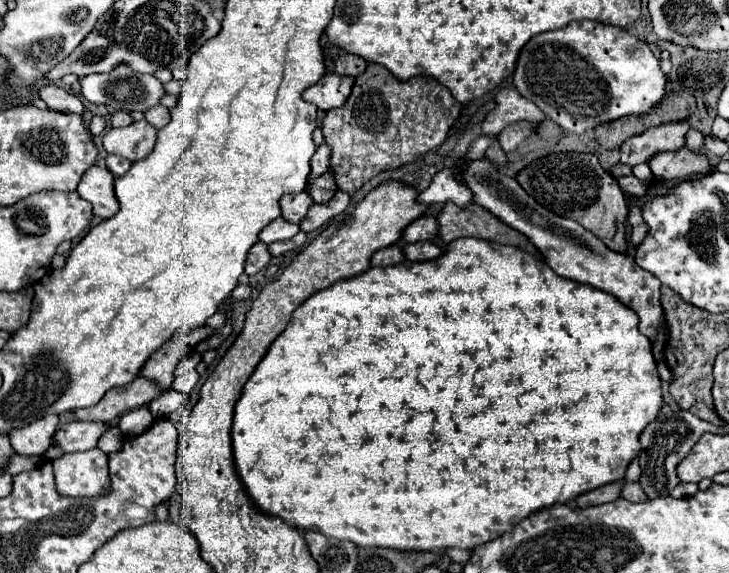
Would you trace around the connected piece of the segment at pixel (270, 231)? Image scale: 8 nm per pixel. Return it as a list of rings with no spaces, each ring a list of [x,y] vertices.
[[[276,217],[276,221],[272,221],[270,227],[266,227],[266,231],[260,233],[260,241],[268,243],[268,245],[274,241],[286,241],[286,239],[294,237],[298,231],[300,231],[300,225],[290,225],[282,217]]]

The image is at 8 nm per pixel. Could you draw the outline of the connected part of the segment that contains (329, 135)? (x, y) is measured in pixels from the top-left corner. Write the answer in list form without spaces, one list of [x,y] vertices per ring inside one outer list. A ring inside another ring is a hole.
[[[368,63],[366,71],[358,75],[348,101],[338,109],[330,109],[322,123],[324,141],[332,147],[330,167],[336,173],[338,189],[352,195],[374,175],[410,163],[438,147],[460,111],[462,105],[434,77],[400,81],[386,67]]]

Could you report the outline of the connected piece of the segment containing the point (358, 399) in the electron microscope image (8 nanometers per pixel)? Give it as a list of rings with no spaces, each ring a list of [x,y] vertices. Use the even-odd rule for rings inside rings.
[[[466,237],[466,239],[456,239],[454,243],[448,243],[448,247],[444,249],[444,253],[438,259],[424,261],[424,263],[402,261],[392,267],[372,267],[358,277],[338,281],[332,287],[318,291],[310,299],[306,299],[306,303],[302,303],[294,311],[288,327],[270,345],[268,355],[264,355],[264,359],[258,363],[256,371],[252,373],[252,379],[242,389],[242,397],[238,399],[238,405],[234,409],[234,425],[232,425],[234,463],[238,469],[238,475],[240,475],[242,483],[246,485],[246,491],[254,499],[254,503],[258,507],[262,507],[262,511],[266,511],[268,515],[278,515],[278,517],[286,519],[286,523],[296,529],[314,529],[316,527],[326,537],[346,539],[346,541],[356,543],[358,547],[390,547],[390,549],[400,549],[400,551],[432,551],[432,549],[458,547],[458,549],[470,551],[476,545],[482,545],[486,541],[496,539],[502,533],[512,531],[516,523],[520,523],[522,519],[526,519],[534,511],[540,511],[540,509],[556,505],[556,503],[572,501],[574,497],[578,497],[586,491],[592,491],[592,489],[598,489],[606,483],[614,483],[614,481],[624,479],[624,471],[626,471],[628,463],[640,453],[638,437],[644,431],[644,427],[650,425],[658,417],[662,403],[664,403],[662,381],[658,377],[658,367],[656,367],[656,361],[652,355],[652,341],[640,333],[638,315],[632,309],[622,305],[610,293],[602,293],[600,289],[594,289],[590,285],[582,285],[582,283],[576,283],[576,281],[570,281],[570,279],[556,275],[542,259],[536,259],[518,247]]]

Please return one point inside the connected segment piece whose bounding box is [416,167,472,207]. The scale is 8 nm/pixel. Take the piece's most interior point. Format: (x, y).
(444, 188)

